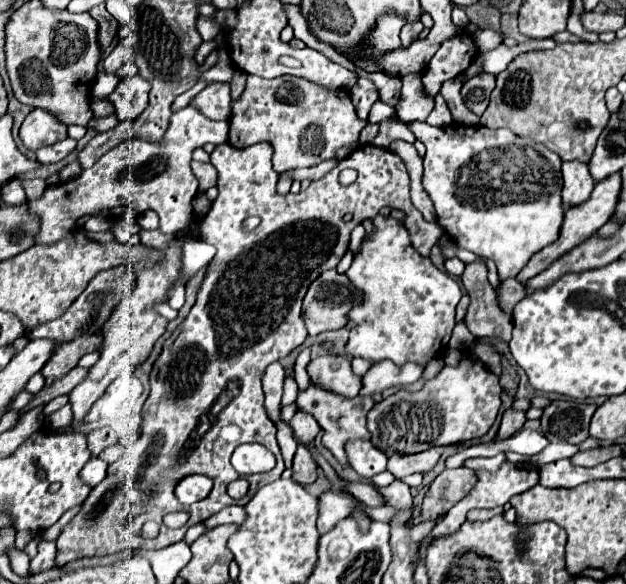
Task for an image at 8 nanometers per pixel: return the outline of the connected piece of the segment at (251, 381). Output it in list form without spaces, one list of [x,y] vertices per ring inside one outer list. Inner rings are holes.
[[[221,144],[213,150],[211,164],[217,170],[219,194],[213,200],[209,214],[201,220],[201,226],[199,226],[201,238],[199,240],[213,244],[219,250],[207,268],[207,276],[201,284],[195,306],[191,308],[185,322],[165,342],[163,352],[153,366],[151,394],[143,406],[143,428],[141,428],[139,440],[135,442],[133,448],[125,450],[125,454],[119,462],[109,466],[105,480],[91,490],[91,494],[83,502],[79,514],[57,536],[57,540],[55,540],[55,544],[57,544],[55,568],[63,568],[65,564],[79,560],[79,558],[109,556],[109,554],[119,554],[121,550],[141,550],[141,548],[143,550],[159,550],[159,548],[165,548],[169,544],[179,542],[189,526],[207,520],[209,516],[213,516],[215,512],[219,512],[227,506],[247,504],[247,500],[251,500],[251,496],[259,490],[259,486],[265,486],[265,484],[277,480],[283,472],[283,460],[281,460],[281,452],[279,452],[279,446],[275,440],[277,428],[263,410],[261,376],[271,362],[285,358],[293,348],[297,348],[305,342],[307,328],[305,328],[303,318],[301,318],[301,302],[303,302],[303,296],[309,288],[309,284],[317,276],[321,276],[325,270],[331,270],[339,264],[339,260],[345,256],[345,252],[349,248],[349,236],[351,236],[353,228],[357,224],[363,224],[365,220],[373,220],[381,208],[395,208],[395,210],[405,212],[405,220],[401,220],[401,224],[407,228],[407,232],[411,236],[411,244],[423,256],[429,256],[431,248],[439,242],[439,238],[443,234],[435,222],[425,222],[421,212],[411,204],[409,172],[407,172],[405,162],[397,154],[383,150],[383,148],[361,146],[355,152],[351,152],[351,156],[341,160],[323,178],[313,180],[299,194],[289,192],[285,196],[281,196],[277,192],[279,174],[275,174],[271,168],[271,146],[269,144],[255,144],[255,146],[243,148],[243,150],[233,148],[231,144]],[[343,168],[353,168],[359,172],[357,180],[349,186],[339,184],[339,172]],[[347,212],[353,214],[351,222],[343,222],[343,216]],[[247,216],[259,216],[261,218],[261,224],[251,232],[243,232],[243,228],[241,228],[243,220]],[[233,382],[235,382],[235,398],[233,398],[235,404],[229,402],[229,404],[225,404],[225,408],[219,408],[215,412],[213,410],[215,404],[219,404],[219,398],[227,392],[227,388]],[[207,414],[211,416],[209,432],[197,434],[197,428]],[[219,424],[239,426],[241,428],[239,438],[231,444],[225,444],[225,446],[217,444]],[[245,442],[257,442],[257,444],[263,444],[265,448],[269,448],[277,458],[277,466],[265,474],[251,476],[251,488],[245,494],[245,498],[233,500],[233,498],[229,498],[229,494],[225,490],[227,484],[237,478],[237,472],[229,460],[231,460],[233,450]],[[189,474],[205,474],[205,476],[213,478],[215,486],[213,486],[211,494],[205,500],[201,500],[199,504],[183,506],[175,498],[175,484],[183,476],[189,476]],[[117,498],[119,498],[119,502],[125,502],[125,506],[121,510],[115,508],[115,512],[119,512],[119,514],[115,518],[111,518],[111,502]],[[181,510],[187,510],[191,514],[189,522],[177,530],[167,528],[163,524],[163,516],[169,512],[181,512]],[[129,516],[133,516],[131,524],[127,524]],[[147,520],[155,520],[161,526],[161,534],[155,540],[143,540],[139,536],[139,530],[141,530],[143,522],[147,522]]]

